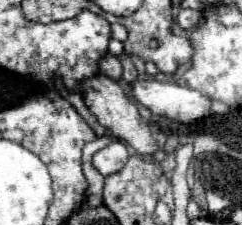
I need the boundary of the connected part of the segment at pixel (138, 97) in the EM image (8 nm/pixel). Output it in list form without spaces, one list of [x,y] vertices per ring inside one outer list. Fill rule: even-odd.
[[[157,77],[139,79],[129,85],[133,99],[151,113],[175,119],[179,123],[195,123],[207,117],[211,101],[195,89],[181,87]]]

